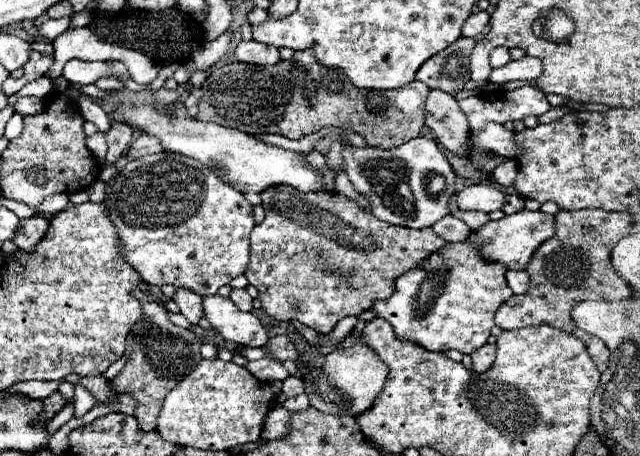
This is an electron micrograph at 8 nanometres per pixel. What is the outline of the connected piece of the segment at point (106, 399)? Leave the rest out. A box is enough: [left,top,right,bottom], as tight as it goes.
[78,373,120,405]

